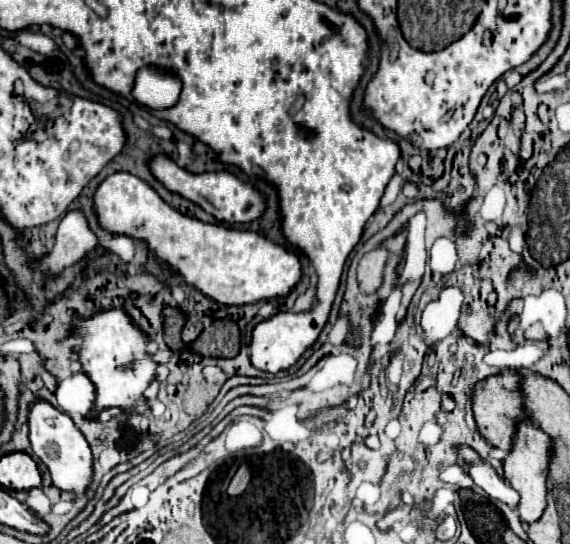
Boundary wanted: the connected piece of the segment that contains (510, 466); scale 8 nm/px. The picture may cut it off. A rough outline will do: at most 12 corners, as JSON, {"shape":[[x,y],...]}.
{"shape":[[521,424],[503,462],[521,494],[519,516],[535,522],[547,508],[553,440]]}

